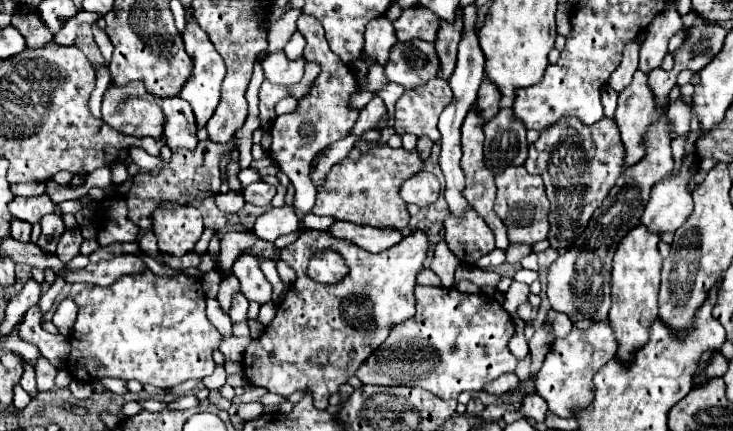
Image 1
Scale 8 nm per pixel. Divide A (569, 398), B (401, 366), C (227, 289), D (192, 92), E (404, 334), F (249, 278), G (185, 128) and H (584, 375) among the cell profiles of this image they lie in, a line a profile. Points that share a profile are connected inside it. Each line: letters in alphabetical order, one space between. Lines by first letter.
A H
B E
C
D
F
G

